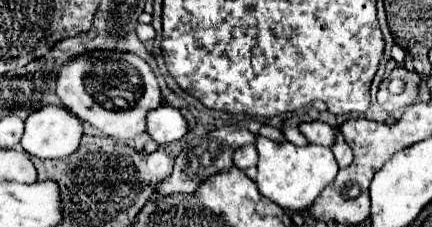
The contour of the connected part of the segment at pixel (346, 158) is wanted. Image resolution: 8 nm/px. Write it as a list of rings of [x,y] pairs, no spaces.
[[[340,134],[340,142],[336,142],[336,146],[332,146],[332,152],[334,152],[340,168],[348,168],[348,166],[352,164],[352,150],[350,150],[350,146],[342,140],[342,134]]]

